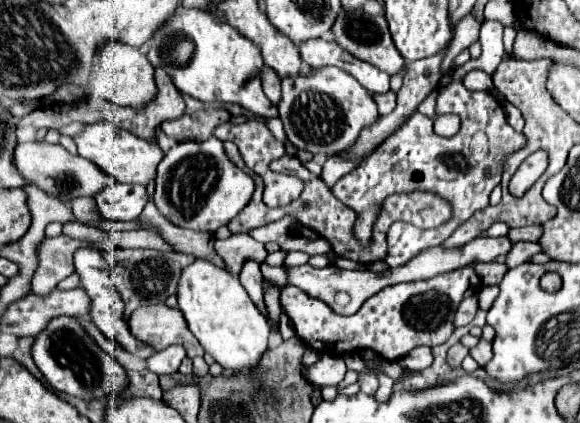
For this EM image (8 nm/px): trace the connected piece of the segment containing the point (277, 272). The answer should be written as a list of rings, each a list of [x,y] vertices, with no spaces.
[[[261,262],[259,266],[261,266],[261,274],[265,278],[271,278],[271,280],[275,280],[279,284],[285,284],[285,270],[281,266],[269,266],[265,262]]]

